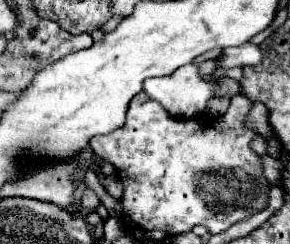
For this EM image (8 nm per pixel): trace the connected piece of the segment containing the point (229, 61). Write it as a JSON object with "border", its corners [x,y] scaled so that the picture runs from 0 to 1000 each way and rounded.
{"border":[[[845,172],[838,189],[783,197],[769,221],[748,238],[748,270],[762,279],[810,279],[810,270],[879,270],[907,238],[907,213],[893,189]]]}

